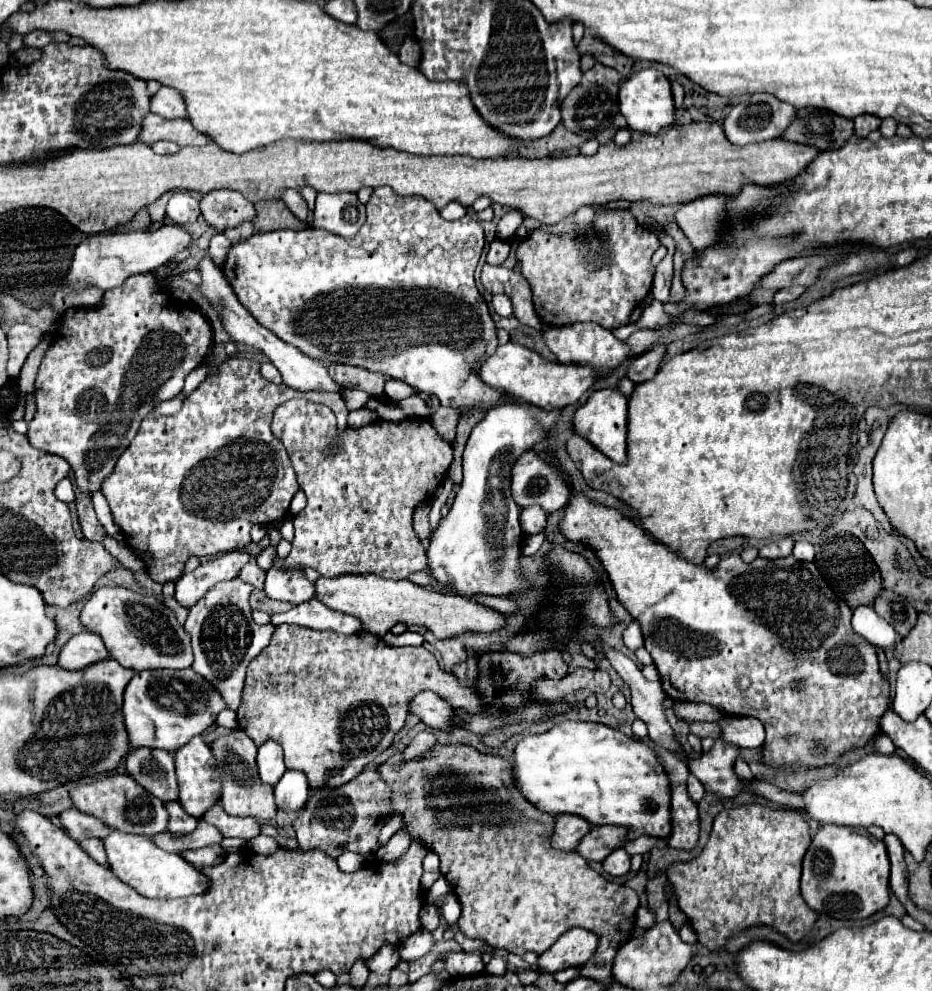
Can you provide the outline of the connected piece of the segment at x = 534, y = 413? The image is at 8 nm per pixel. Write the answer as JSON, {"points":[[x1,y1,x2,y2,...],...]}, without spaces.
{"points":[[509,399,489,407,473,427,463,453,463,483,449,515,441,519,427,547,429,569,441,585,451,585,465,595,485,593,497,597,529,587,519,573,523,531,519,527,521,511,511,497,511,469,521,453,549,437,559,417,561,409,547,413,527,401]]}

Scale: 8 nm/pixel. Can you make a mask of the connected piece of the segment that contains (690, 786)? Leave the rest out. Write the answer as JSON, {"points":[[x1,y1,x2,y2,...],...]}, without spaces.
{"points":[[689,773,689,779,687,779,687,791,689,791,689,797,691,797,693,801,699,801,699,799,703,797,705,787,701,785,701,781,699,781,695,775]]}

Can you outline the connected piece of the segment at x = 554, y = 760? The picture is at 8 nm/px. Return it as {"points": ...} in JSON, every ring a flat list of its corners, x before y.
{"points":[[561,721,545,733,531,733,523,737,513,749,513,761,515,787,541,811,551,815,579,815,591,825,633,827,633,837,669,837,671,833,669,781,661,763,657,763,657,755,653,755,653,751,649,751,643,743,637,743,613,727,603,723]]}

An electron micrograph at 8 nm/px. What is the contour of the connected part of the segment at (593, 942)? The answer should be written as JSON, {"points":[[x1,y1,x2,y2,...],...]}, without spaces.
{"points":[[569,929,561,939,539,955,537,967,547,973,557,973,565,967,577,967,589,961,599,945,599,937,587,929]]}

